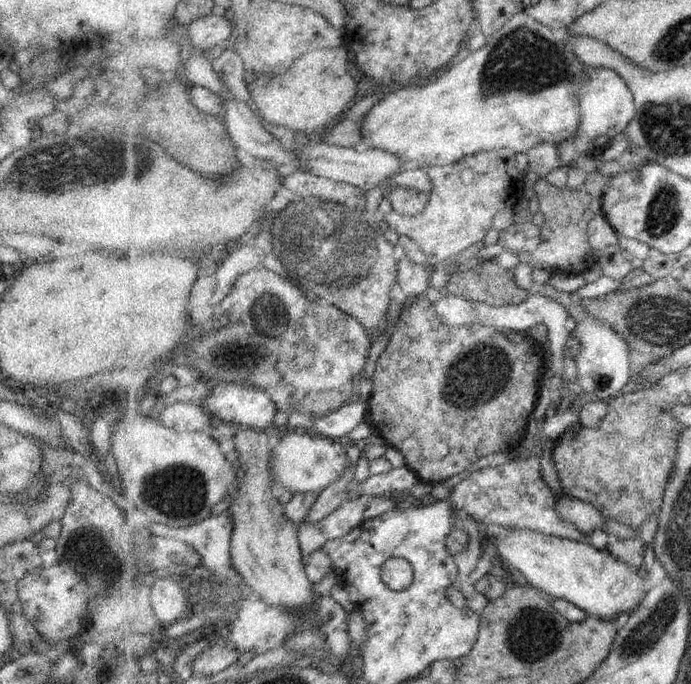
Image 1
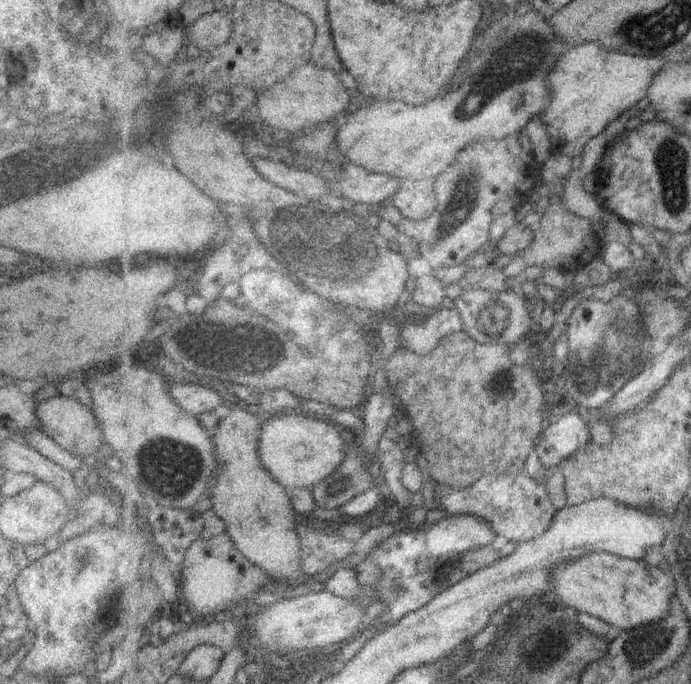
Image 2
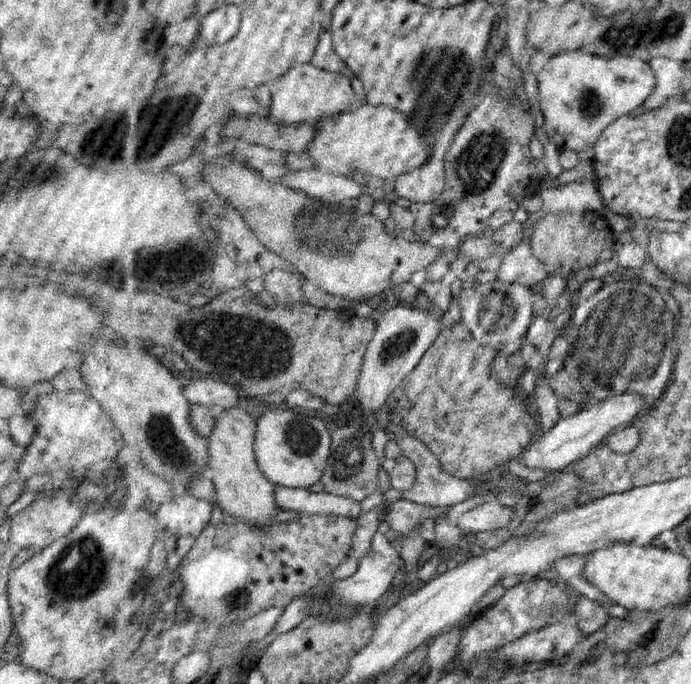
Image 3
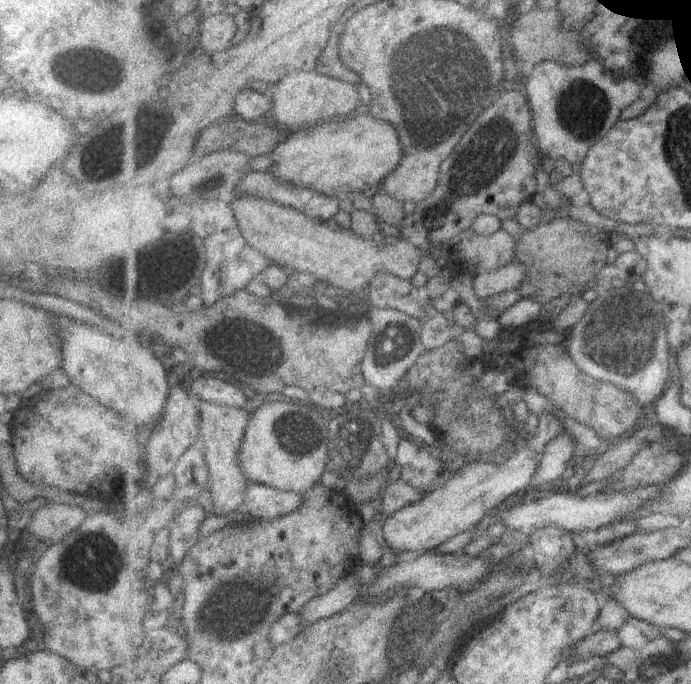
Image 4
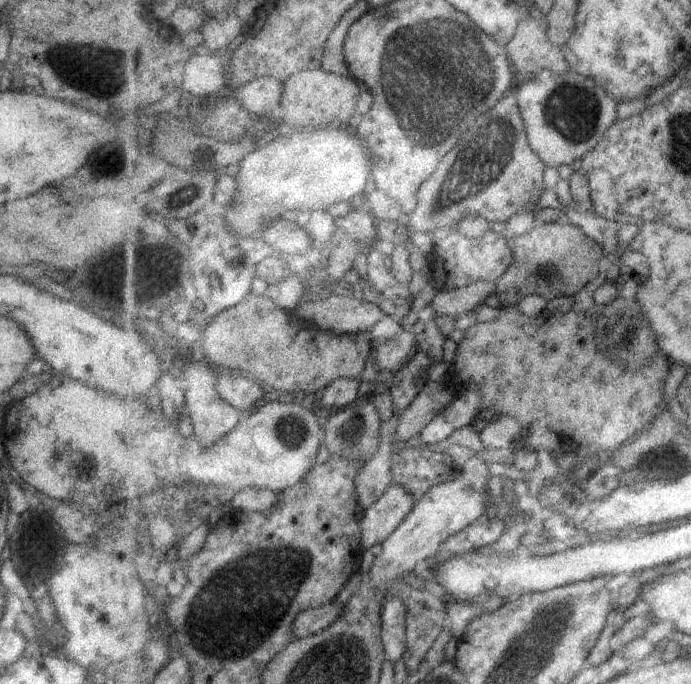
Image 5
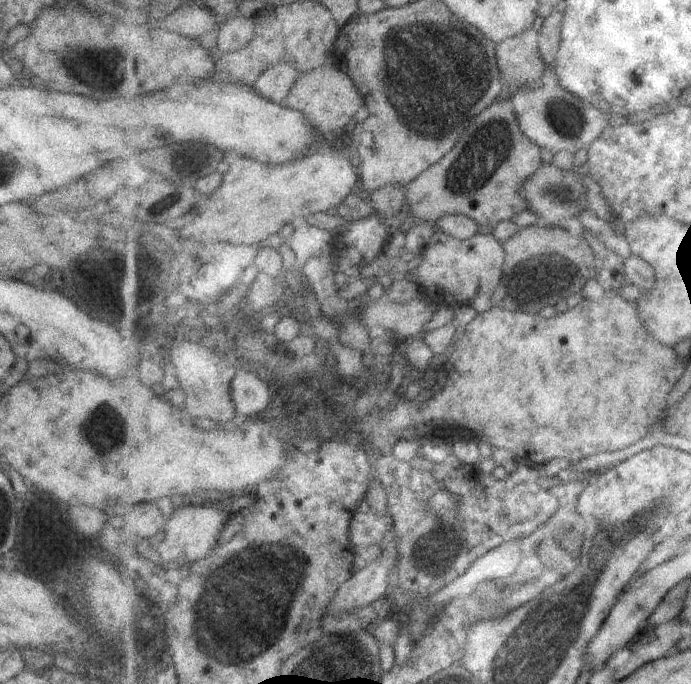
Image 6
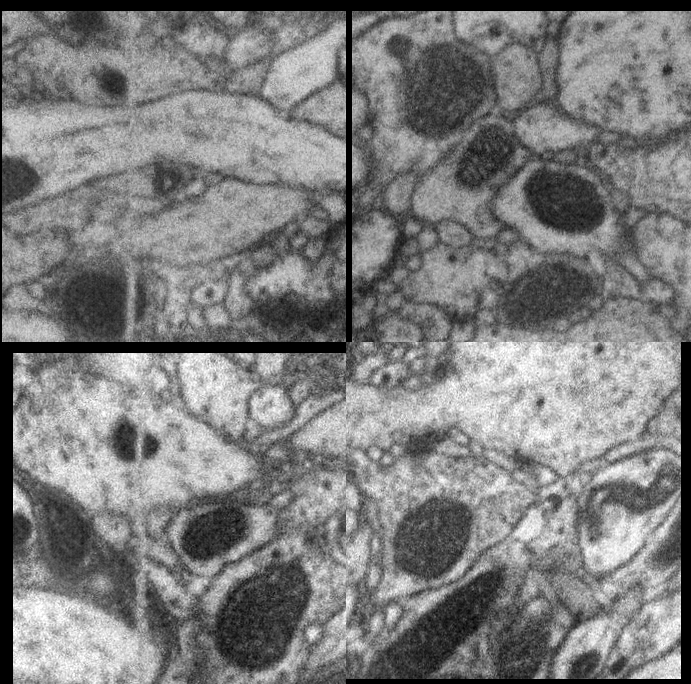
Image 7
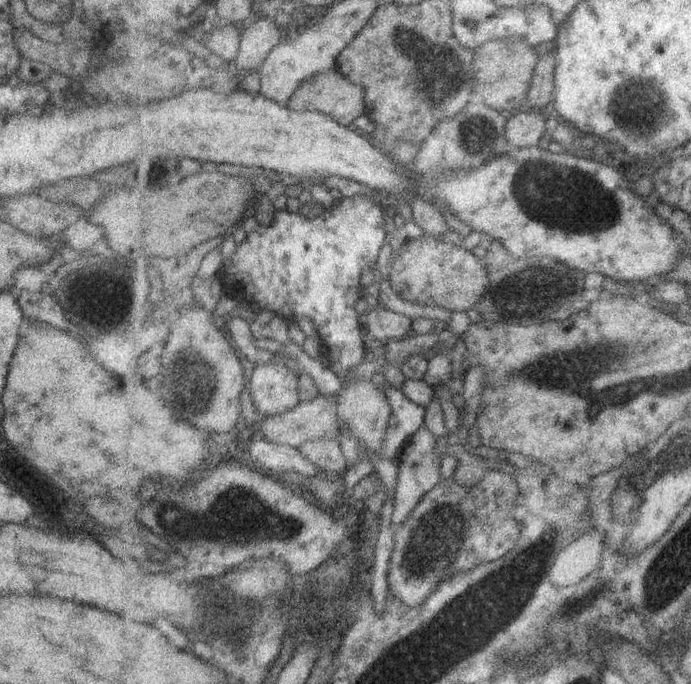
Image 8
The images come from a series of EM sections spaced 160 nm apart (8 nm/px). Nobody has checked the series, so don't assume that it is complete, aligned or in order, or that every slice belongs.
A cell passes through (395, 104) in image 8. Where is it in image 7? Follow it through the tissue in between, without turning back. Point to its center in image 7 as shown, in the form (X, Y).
(425, 87)

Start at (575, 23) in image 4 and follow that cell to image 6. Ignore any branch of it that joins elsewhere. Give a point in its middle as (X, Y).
(551, 38)

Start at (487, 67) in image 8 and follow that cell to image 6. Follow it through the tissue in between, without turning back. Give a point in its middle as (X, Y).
(519, 58)

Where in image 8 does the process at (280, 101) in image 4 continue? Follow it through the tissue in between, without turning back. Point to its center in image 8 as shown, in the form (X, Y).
(332, 94)

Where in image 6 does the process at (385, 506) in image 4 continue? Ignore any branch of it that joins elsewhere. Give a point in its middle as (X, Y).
(366, 529)

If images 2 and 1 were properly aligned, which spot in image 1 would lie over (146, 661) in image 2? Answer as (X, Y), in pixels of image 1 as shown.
(142, 666)

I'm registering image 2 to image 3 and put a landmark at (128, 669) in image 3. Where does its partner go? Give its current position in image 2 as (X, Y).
(136, 666)

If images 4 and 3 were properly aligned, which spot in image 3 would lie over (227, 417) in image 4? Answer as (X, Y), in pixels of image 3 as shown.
(230, 415)

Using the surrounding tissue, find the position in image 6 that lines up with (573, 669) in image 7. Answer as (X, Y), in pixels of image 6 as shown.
(584, 674)

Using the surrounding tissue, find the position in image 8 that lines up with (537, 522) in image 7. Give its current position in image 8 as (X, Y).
(546, 527)

